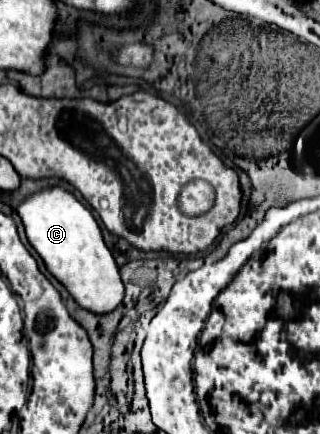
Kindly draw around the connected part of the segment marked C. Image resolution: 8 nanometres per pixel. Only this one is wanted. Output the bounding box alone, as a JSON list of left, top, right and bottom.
[18,186,124,314]

